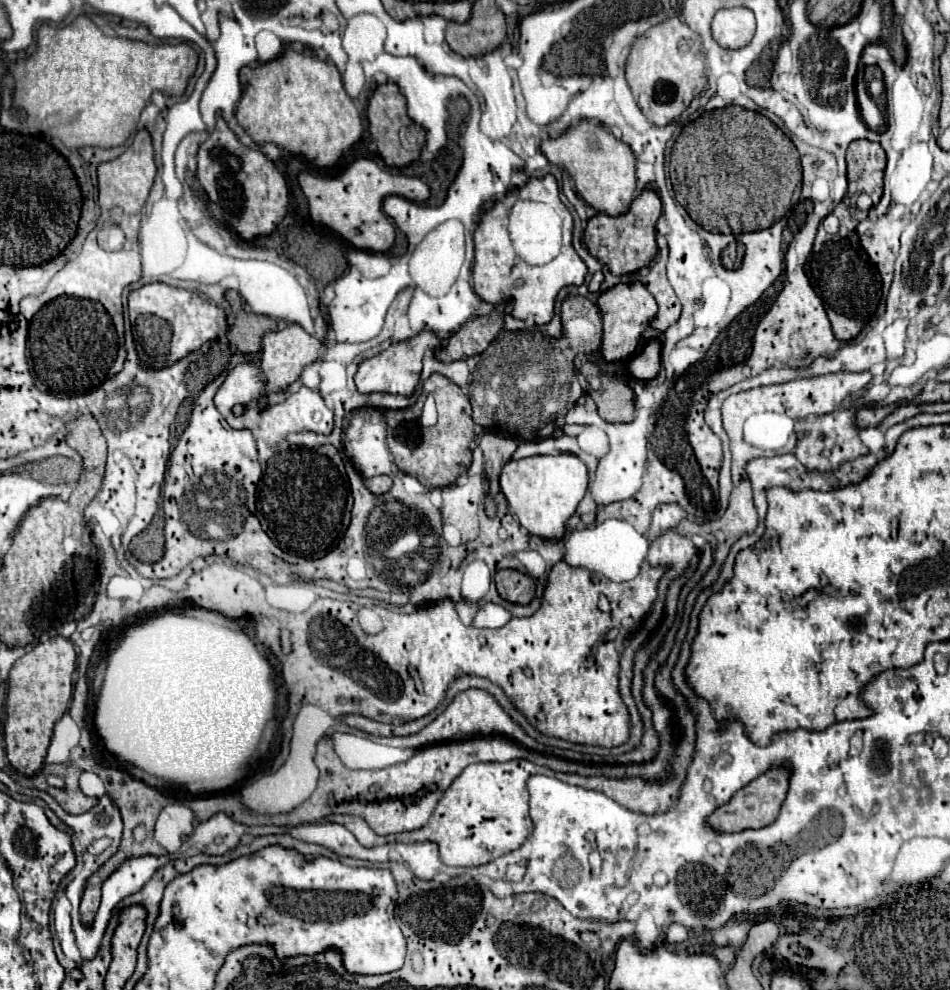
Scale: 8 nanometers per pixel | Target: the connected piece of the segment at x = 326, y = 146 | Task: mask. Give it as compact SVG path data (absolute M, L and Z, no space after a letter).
M286 46L284 52L270 62L244 66L240 72L240 80L244 92L236 110L236 120L256 144L274 142L276 146L310 158L318 166L334 166L340 154L362 136L360 114L342 86L338 68L330 62L316 60L316 56L312 56L310 52L294 52L290 46Z

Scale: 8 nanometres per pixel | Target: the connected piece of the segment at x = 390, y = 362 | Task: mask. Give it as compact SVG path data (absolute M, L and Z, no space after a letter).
M422 330L420 334L404 340L404 342L396 342L390 344L384 352L380 352L374 358L364 360L358 366L356 372L356 386L360 392L364 394L372 394L372 392L390 392L390 394L402 394L402 396L410 396L420 380L420 372L422 372L422 356L426 352L426 348L430 346L440 346L440 340L436 338L434 332L430 330Z

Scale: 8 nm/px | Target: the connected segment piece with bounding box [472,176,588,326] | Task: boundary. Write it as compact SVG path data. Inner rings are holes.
M544 176L542 180L530 180L524 188L512 192L506 200L500 200L494 204L492 210L484 212L480 218L480 224L474 232L474 250L476 250L476 260L474 260L474 290L476 294L486 300L486 302L500 302L504 300L504 296L508 300L512 300L512 316L518 320L528 320L534 318L534 322L540 324L548 324L552 320L554 314L554 300L556 294L564 288L564 286L580 286L584 282L586 276L586 264L580 260L580 256L574 252L572 244L572 216L566 210L566 206L560 202L558 198L558 184L554 176ZM518 200L538 200L544 204L550 204L560 216L562 216L562 224L564 224L564 232L562 232L562 248L560 254L544 266L532 266L526 264L512 246L510 234L508 234L508 218L510 218L510 208L514 202Z

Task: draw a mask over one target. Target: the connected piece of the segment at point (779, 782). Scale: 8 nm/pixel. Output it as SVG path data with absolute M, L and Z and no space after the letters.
M772 768L770 772L766 772L766 776L760 776L758 780L750 782L748 786L738 790L726 804L722 804L718 810L714 810L708 816L708 824L712 830L726 832L726 834L764 828L778 818L780 804L786 798L786 788L788 788L788 772L784 768Z

